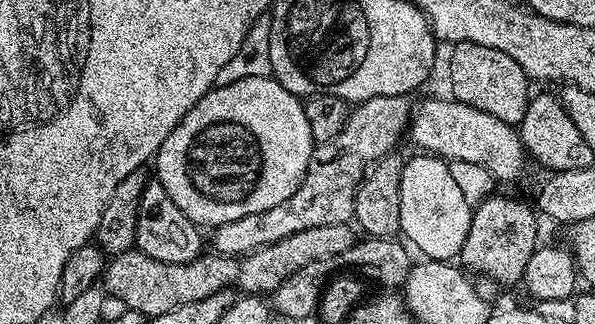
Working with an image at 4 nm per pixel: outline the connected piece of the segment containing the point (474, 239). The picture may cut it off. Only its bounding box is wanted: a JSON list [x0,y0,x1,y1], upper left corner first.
[459,194,538,284]

